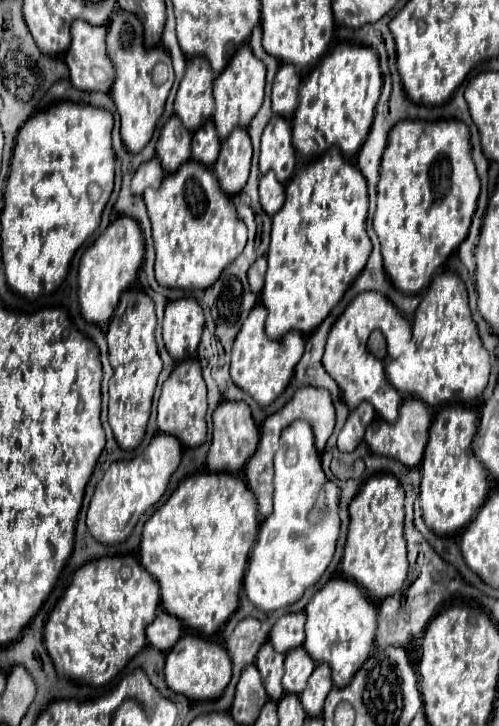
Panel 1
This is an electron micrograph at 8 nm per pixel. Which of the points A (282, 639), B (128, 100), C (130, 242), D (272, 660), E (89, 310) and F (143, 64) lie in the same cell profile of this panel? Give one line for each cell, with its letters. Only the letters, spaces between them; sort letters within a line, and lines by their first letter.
A
B F
C E
D

